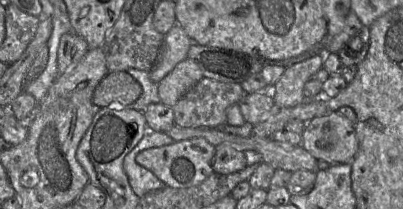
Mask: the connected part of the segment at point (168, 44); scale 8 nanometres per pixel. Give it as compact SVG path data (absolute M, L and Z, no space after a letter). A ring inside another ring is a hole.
M174 25L164 36L158 59L149 71L150 79L158 84L174 67L187 59L187 53L194 41L179 25Z

